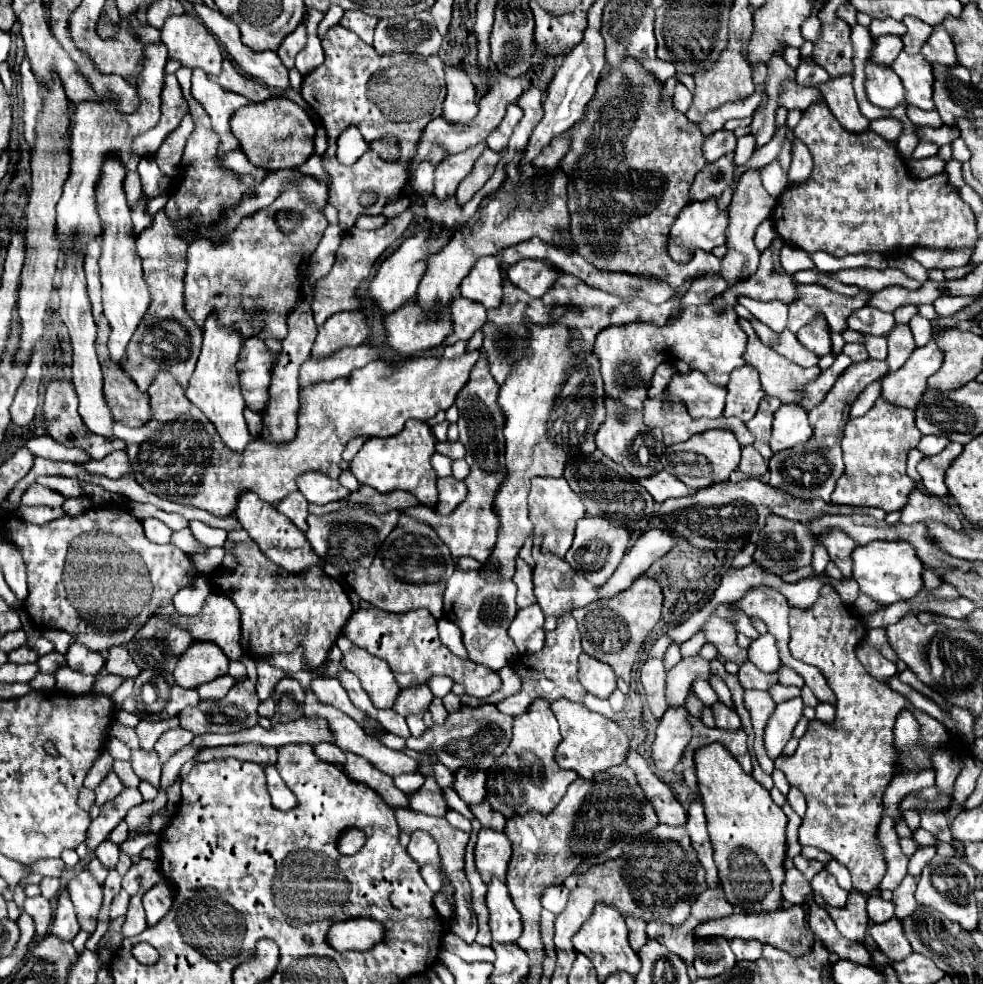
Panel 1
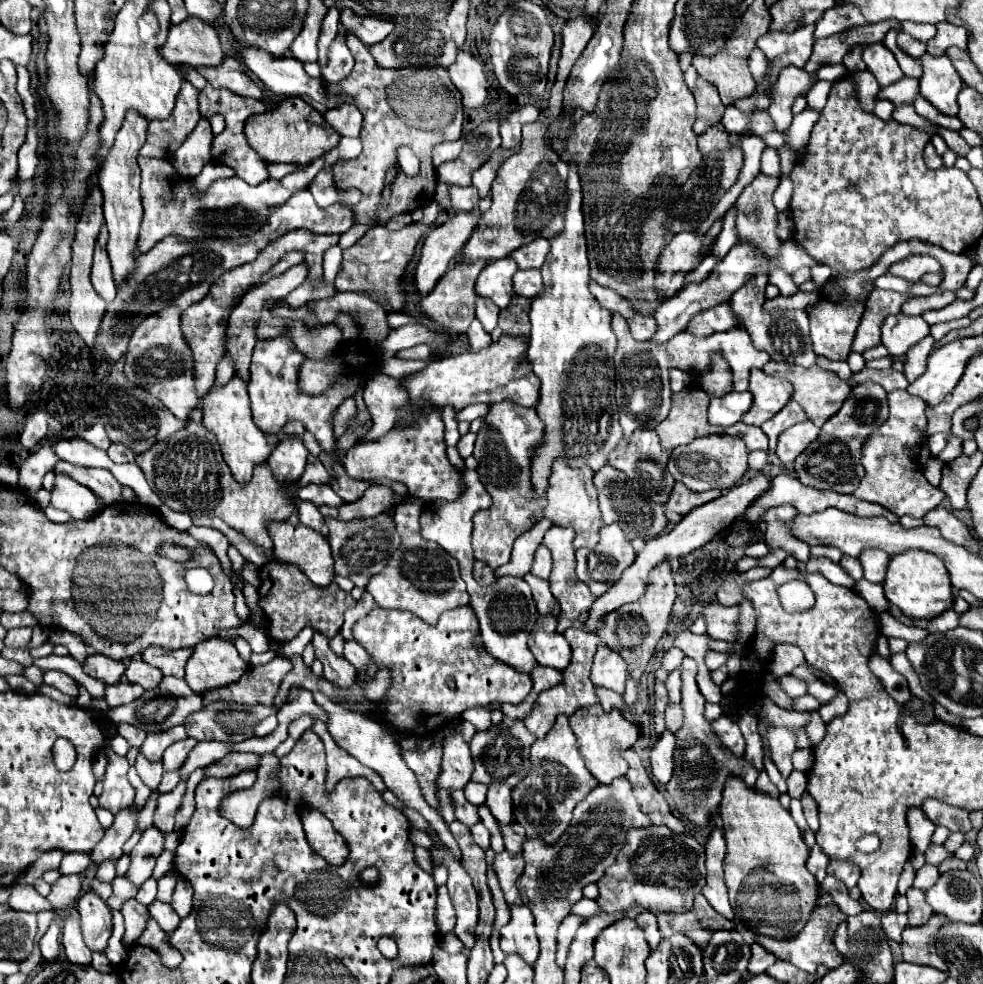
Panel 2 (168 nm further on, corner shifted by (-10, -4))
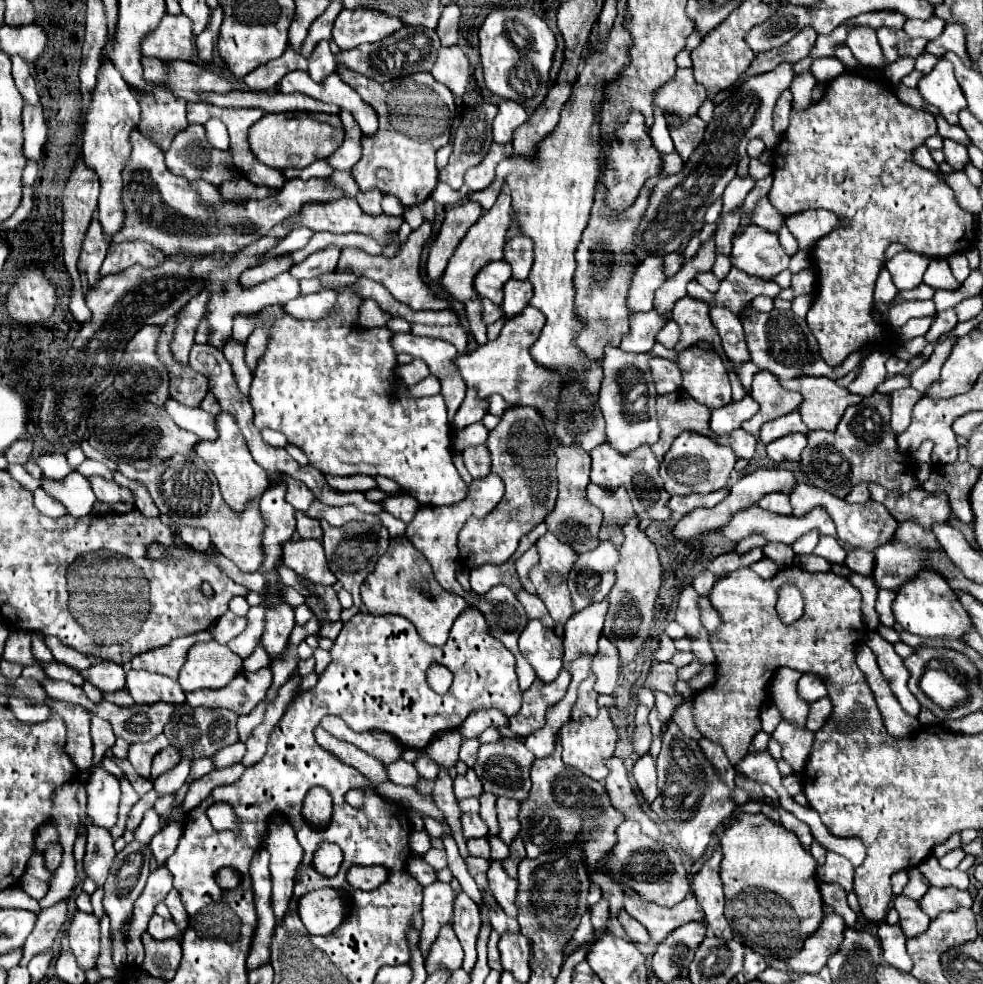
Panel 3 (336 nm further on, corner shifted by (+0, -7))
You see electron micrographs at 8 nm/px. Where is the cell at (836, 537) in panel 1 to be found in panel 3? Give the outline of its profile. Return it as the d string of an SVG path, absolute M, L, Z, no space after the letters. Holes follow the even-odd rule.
M900 523L896 531L896 543L894 545L882 545L874 551L876 569L874 569L874 581L882 589L898 589L904 583L908 583L912 577L918 577L922 571L932 571L932 563L928 559L928 551L940 549L940 543L932 531L924 531L918 523Z

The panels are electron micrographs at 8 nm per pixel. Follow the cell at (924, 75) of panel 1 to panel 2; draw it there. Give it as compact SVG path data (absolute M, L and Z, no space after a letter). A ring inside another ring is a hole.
M920 56L922 62L922 76L920 76L920 94L936 106L942 114L956 116L958 114L958 102L956 96L962 90L964 82L952 68L950 58L946 56Z

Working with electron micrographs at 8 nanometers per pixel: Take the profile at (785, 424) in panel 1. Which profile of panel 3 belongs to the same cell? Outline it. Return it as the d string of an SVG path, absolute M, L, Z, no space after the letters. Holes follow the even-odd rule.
M794 433L790 437L782 437L778 441L772 441L766 445L766 453L774 463L782 461L800 461L800 453L806 447L806 435Z

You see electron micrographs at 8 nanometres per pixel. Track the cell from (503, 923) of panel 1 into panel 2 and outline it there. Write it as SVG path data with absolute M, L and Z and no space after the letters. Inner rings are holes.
M524 904L510 906L510 922L500 930L500 948L504 954L520 954L530 966L538 958L538 938L534 932L534 916Z

